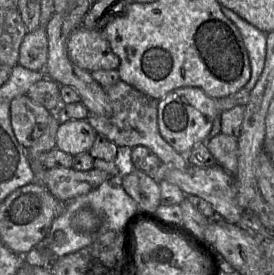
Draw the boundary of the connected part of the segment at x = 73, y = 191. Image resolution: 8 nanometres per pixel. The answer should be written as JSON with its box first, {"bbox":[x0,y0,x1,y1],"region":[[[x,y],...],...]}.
{"bbox":[43,167,112,201],"region":[[[56,167],[45,169],[43,185],[61,201],[69,201],[98,187],[112,175],[101,169],[85,171],[72,167]]]}

